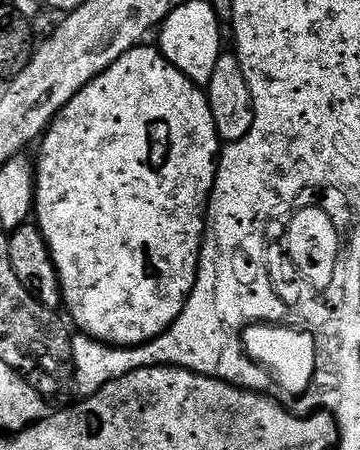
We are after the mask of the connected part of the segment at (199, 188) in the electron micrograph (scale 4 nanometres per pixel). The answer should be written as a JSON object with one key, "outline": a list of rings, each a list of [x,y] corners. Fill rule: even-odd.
{"outline":[[[143,43],[135,45],[129,49],[124,55],[120,55],[120,59],[116,59],[116,63],[112,63],[112,67],[108,67],[96,79],[89,81],[86,86],[80,90],[78,94],[71,99],[62,110],[55,115],[54,120],[50,122],[50,128],[42,134],[38,149],[38,165],[36,161],[36,172],[34,173],[34,204],[32,206],[33,216],[36,218],[38,230],[44,235],[44,239],[50,248],[50,254],[54,260],[54,266],[58,272],[60,279],[60,287],[62,288],[62,299],[64,309],[70,312],[69,320],[79,325],[81,332],[87,337],[95,337],[98,341],[103,341],[105,345],[115,347],[129,347],[132,345],[142,345],[145,341],[156,339],[162,333],[170,330],[170,325],[182,313],[182,309],[186,305],[186,300],[190,298],[190,293],[194,289],[194,284],[198,278],[198,256],[202,250],[202,236],[206,233],[206,205],[210,202],[210,192],[214,190],[214,176],[218,170],[218,158],[220,156],[220,142],[218,140],[218,132],[214,126],[212,119],[212,107],[208,103],[203,86],[197,85],[192,79],[188,79],[178,68],[166,60],[157,48],[149,49],[149,44]]]}

